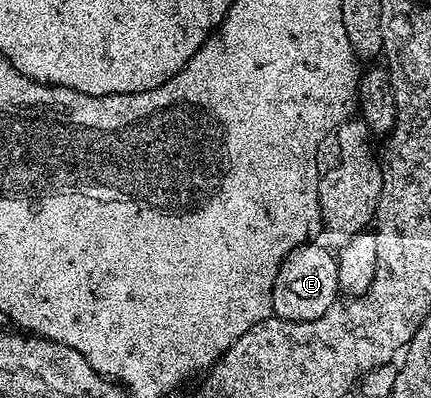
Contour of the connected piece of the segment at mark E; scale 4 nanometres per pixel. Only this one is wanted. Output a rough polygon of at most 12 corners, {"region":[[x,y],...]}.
{"region":[[318,243],[283,259],[273,311],[319,319],[338,300],[337,259]]}

